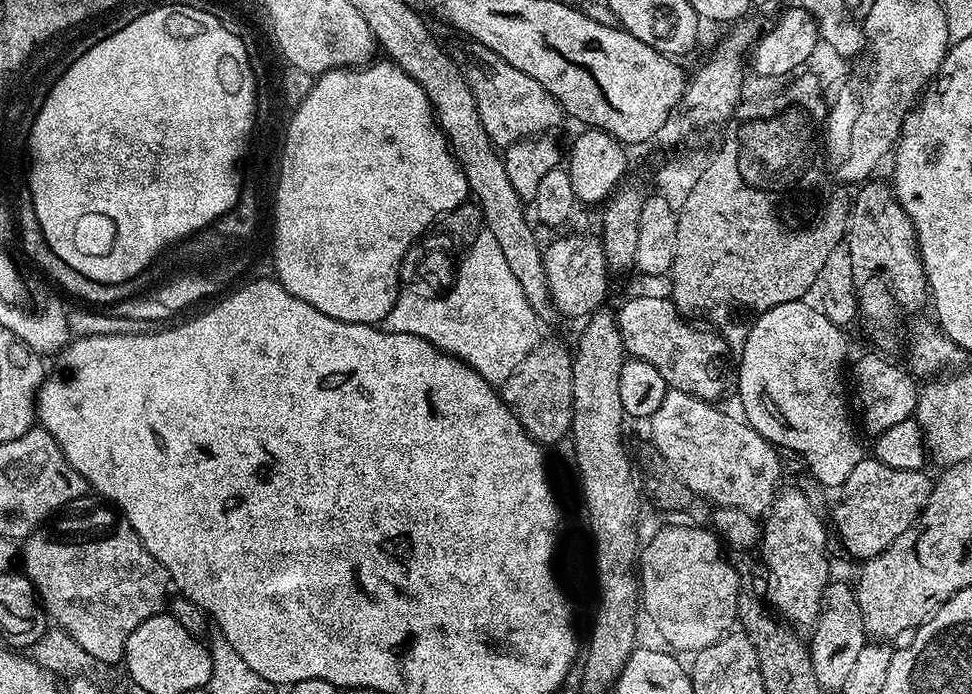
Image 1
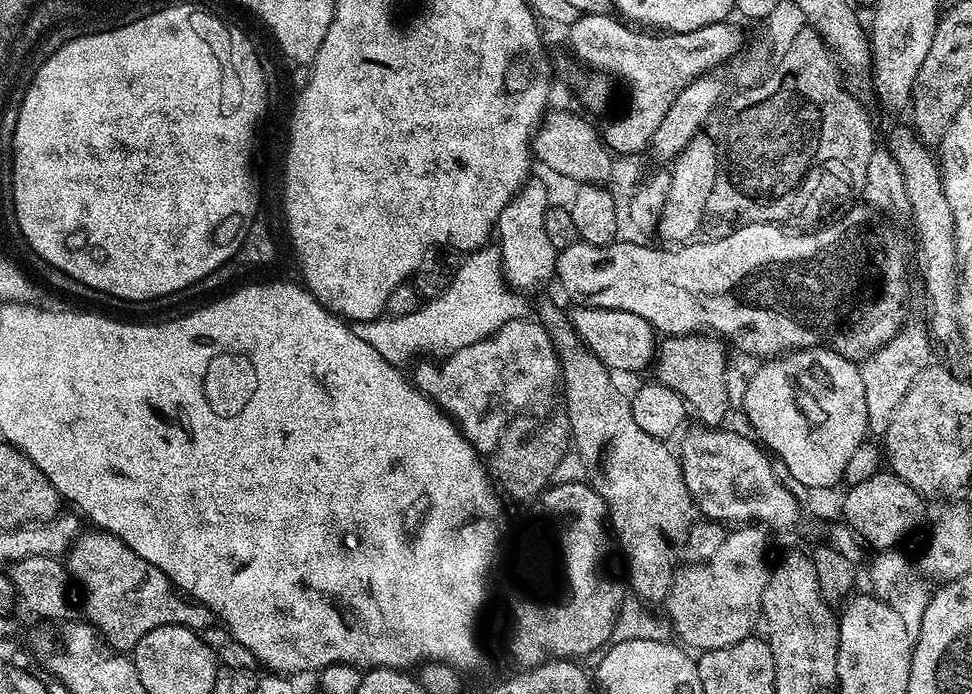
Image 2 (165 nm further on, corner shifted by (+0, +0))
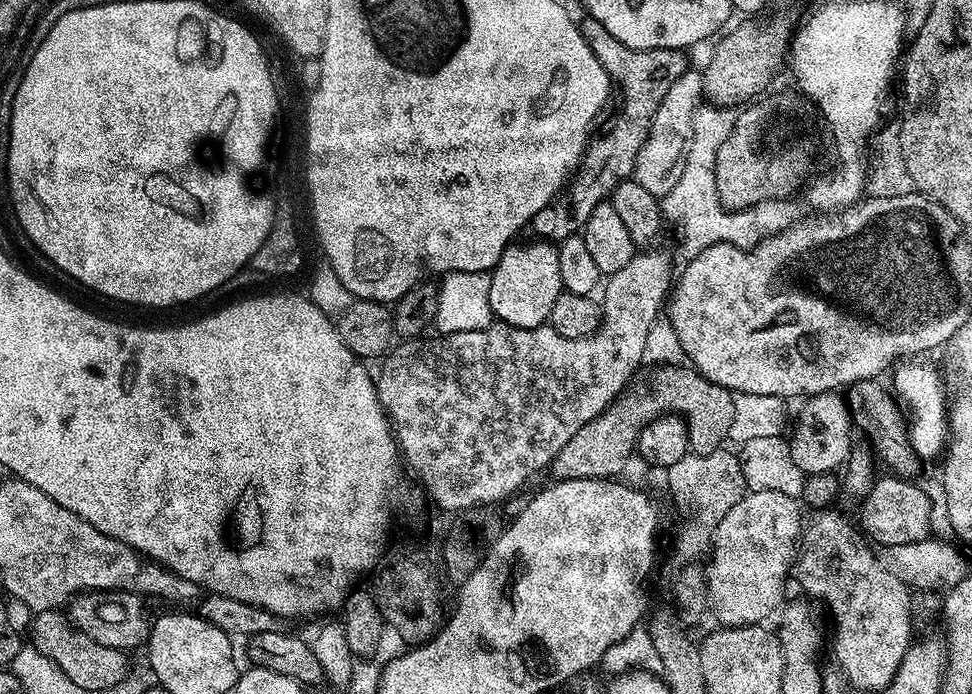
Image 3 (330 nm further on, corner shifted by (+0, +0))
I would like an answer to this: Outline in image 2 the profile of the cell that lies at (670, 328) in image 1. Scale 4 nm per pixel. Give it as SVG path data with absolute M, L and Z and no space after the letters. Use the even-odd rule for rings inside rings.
M580 304L570 312L570 319L580 341L590 349L594 358L601 360L613 373L640 372L647 364L649 367L653 363L658 340L646 318L638 318L638 314L626 314L622 310L591 308L589 304Z

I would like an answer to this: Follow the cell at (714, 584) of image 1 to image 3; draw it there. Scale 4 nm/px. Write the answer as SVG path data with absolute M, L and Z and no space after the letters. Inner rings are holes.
M758 490L757 492L749 491L747 495L741 498L740 502L734 503L730 510L726 511L725 516L716 521L716 529L713 532L710 563L712 562L712 569L707 569L706 575L708 577L708 595L710 597L711 611L716 611L716 616L720 619L721 625L730 628L741 628L747 624L764 624L767 621L767 616L775 610L776 607L781 607L780 602L784 598L784 587L788 584L788 575L793 575L794 565L798 559L798 549L802 543L802 520L800 524L800 512L802 513L802 504L799 499L790 497L787 494L778 493L776 490Z

